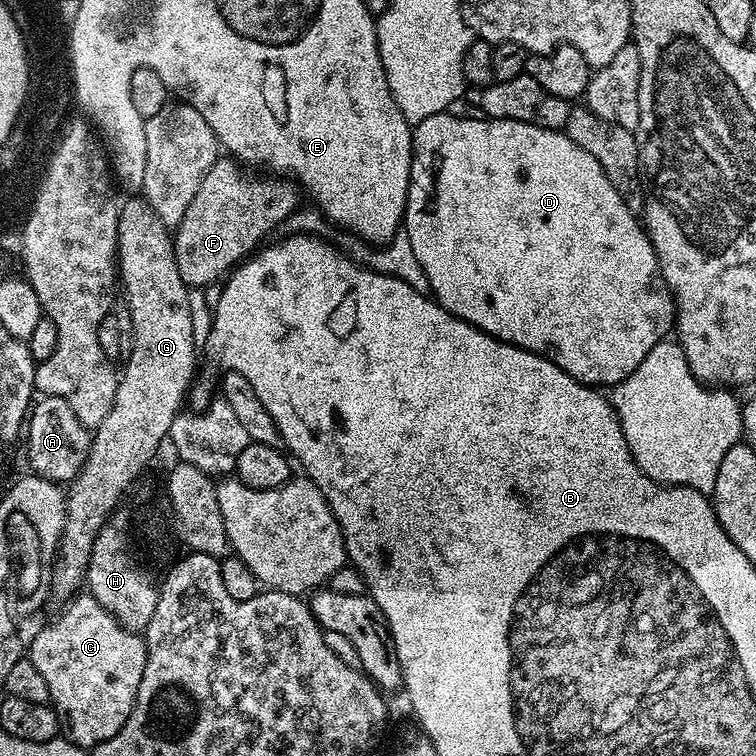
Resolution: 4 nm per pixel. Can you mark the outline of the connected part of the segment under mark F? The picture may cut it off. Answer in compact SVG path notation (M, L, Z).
M217 158L214 166L206 170L202 178L202 186L198 186L198 194L194 194L194 202L186 206L186 214L182 214L182 222L175 229L174 243L178 274L182 274L182 282L189 289L207 289L216 279L227 277L237 264L249 254L255 253L262 242L267 241L272 231L279 229L288 215L301 207L302 192L291 179L251 176L247 167L241 166L232 158Z

